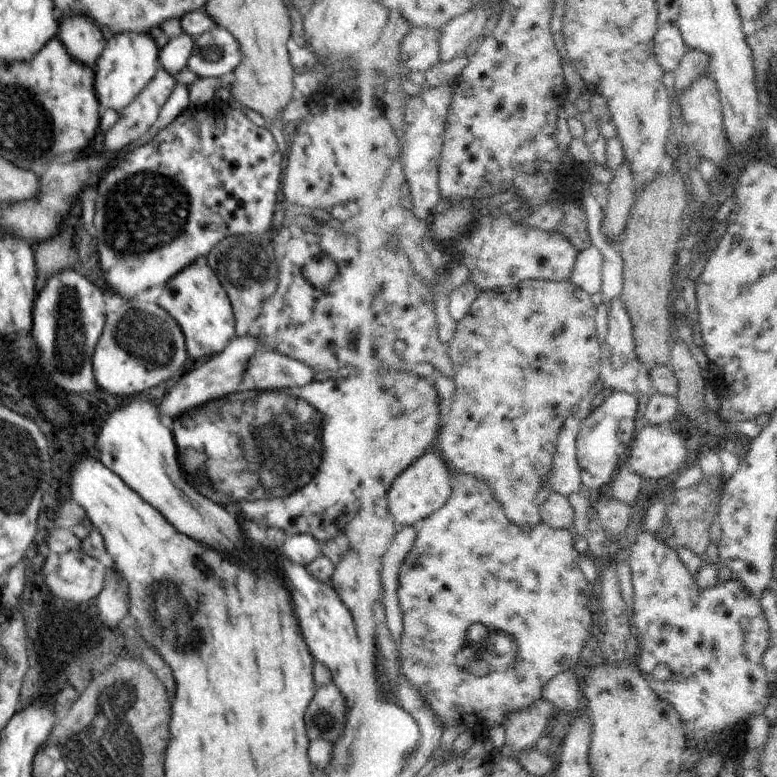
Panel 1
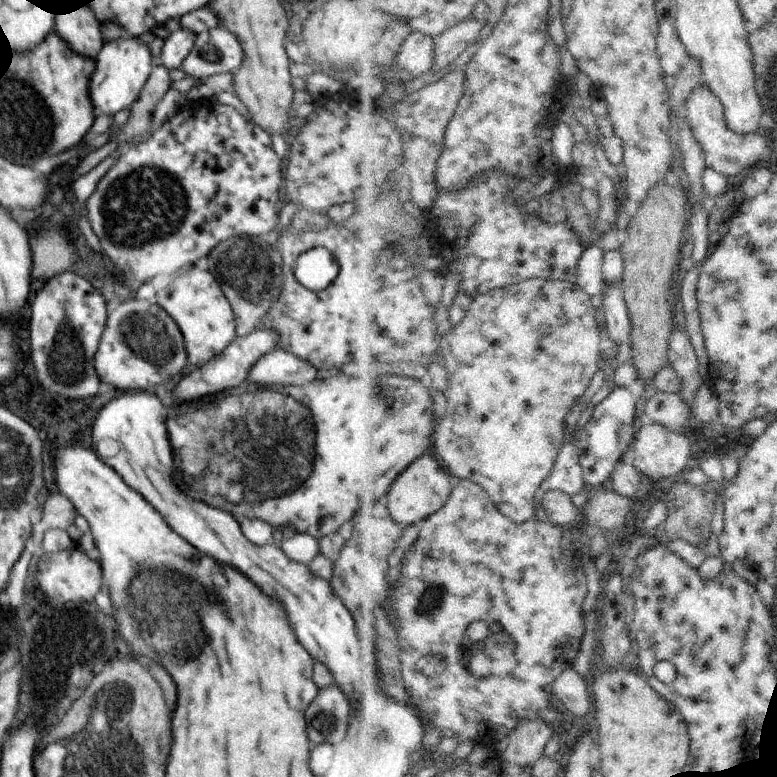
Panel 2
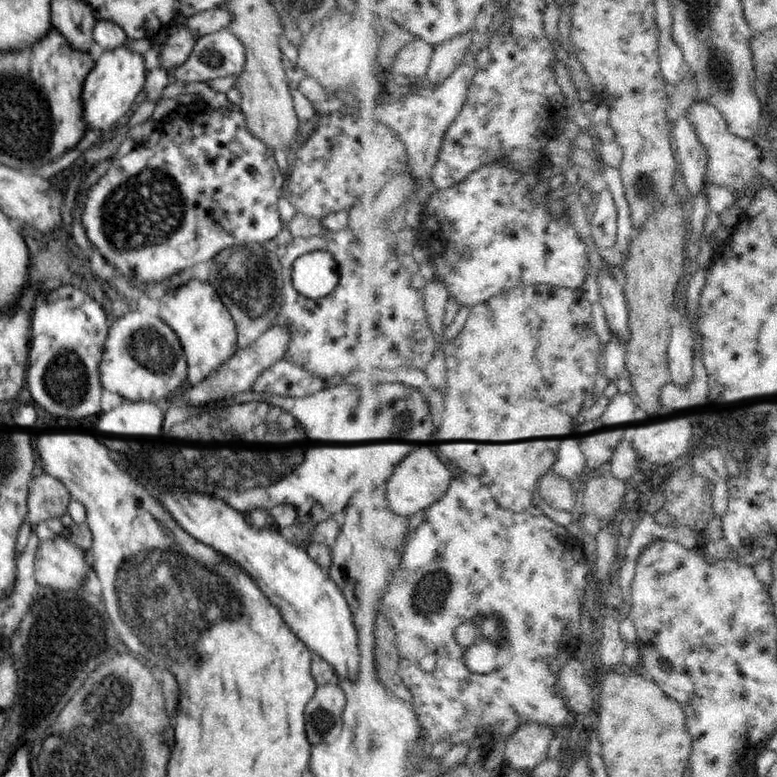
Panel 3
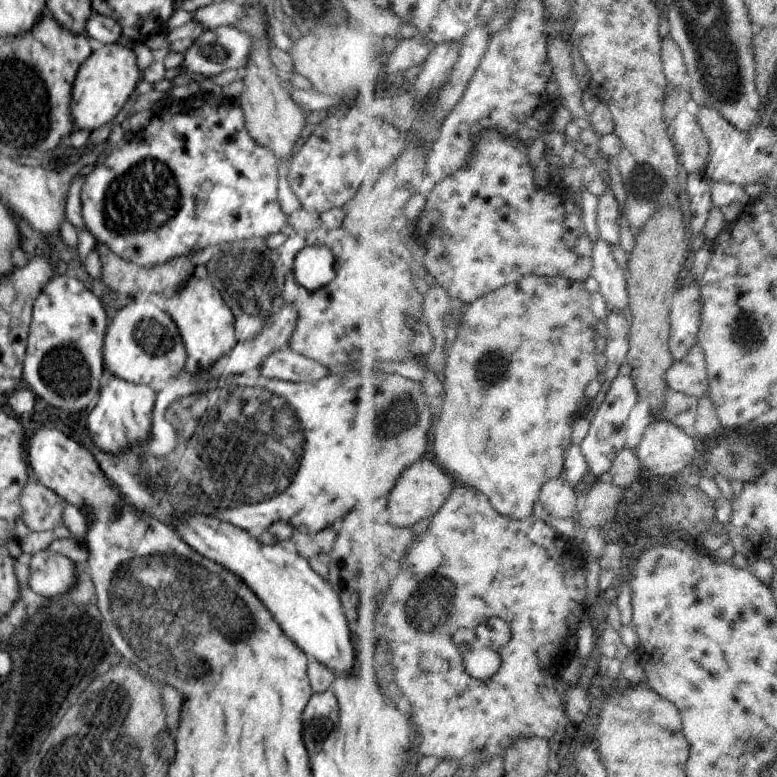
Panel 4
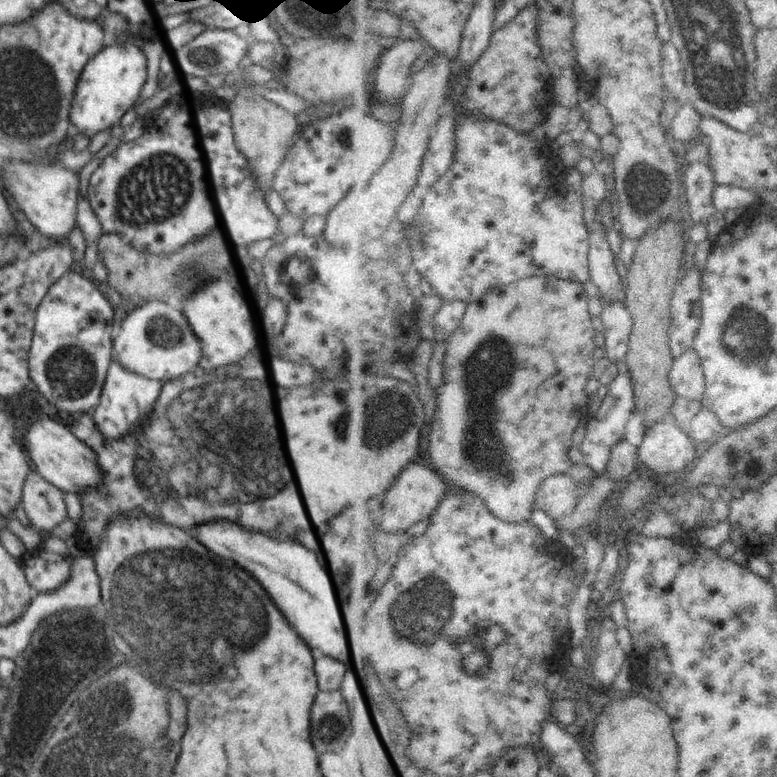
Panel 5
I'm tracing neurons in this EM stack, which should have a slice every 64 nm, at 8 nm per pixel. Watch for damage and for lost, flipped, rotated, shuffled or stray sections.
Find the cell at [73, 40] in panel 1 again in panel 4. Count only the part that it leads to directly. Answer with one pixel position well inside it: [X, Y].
[68, 3]

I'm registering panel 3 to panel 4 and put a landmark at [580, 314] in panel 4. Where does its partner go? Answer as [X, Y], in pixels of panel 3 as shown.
[580, 323]

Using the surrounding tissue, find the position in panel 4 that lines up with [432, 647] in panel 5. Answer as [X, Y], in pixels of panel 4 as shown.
[439, 645]

